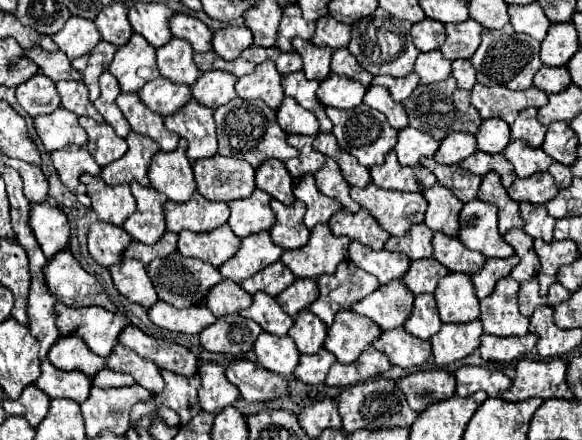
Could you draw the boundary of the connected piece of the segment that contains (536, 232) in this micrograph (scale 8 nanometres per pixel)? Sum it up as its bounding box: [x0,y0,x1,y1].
[520,203,556,241]

